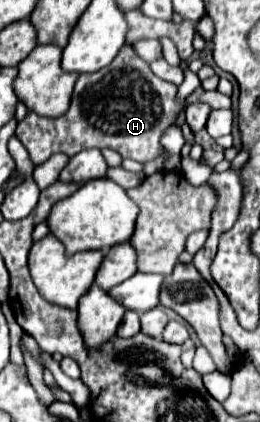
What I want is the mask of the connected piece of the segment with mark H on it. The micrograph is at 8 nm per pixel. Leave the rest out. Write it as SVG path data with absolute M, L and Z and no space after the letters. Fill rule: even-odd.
M125 45L109 67L79 75L71 107L65 115L51 119L27 111L17 125L17 139L27 149L34 166L59 151L73 157L91 147L111 147L119 151L123 159L145 163L161 153L159 139L183 109L183 105L175 103L175 93L177 85L153 75L149 65Z

